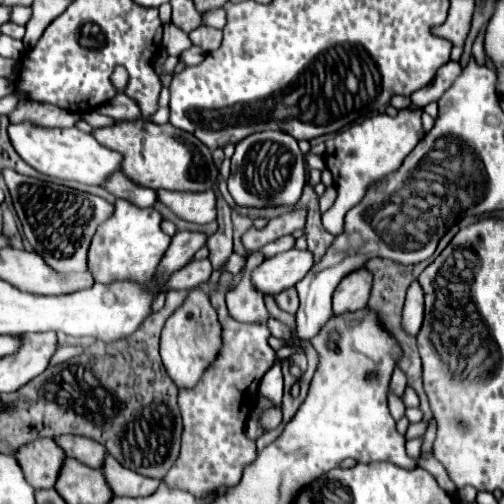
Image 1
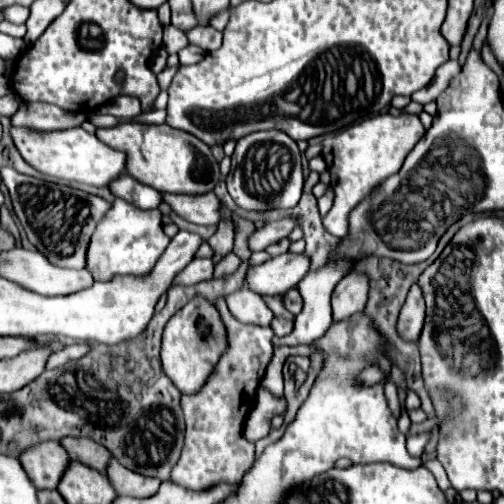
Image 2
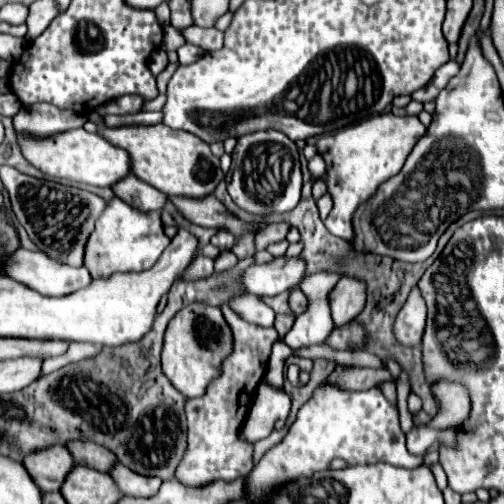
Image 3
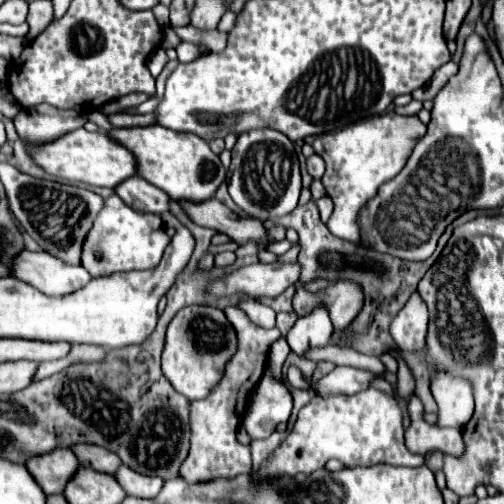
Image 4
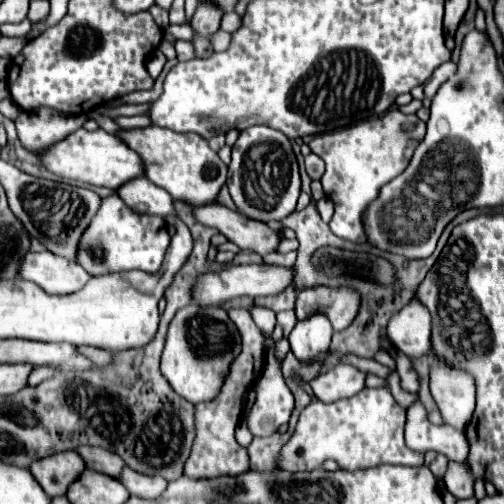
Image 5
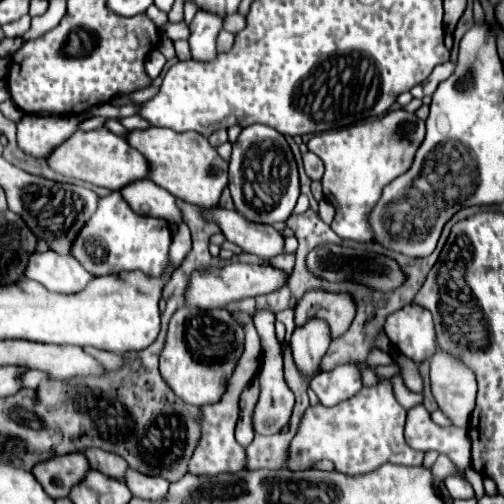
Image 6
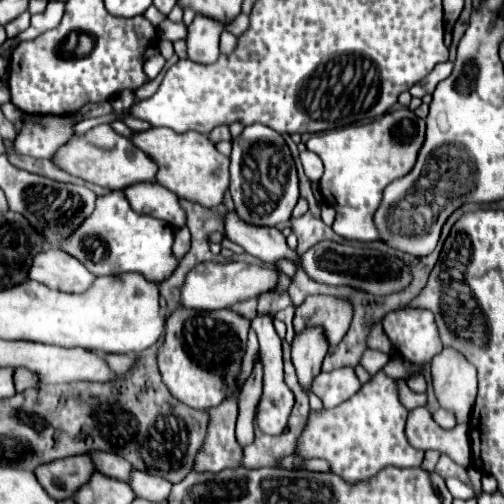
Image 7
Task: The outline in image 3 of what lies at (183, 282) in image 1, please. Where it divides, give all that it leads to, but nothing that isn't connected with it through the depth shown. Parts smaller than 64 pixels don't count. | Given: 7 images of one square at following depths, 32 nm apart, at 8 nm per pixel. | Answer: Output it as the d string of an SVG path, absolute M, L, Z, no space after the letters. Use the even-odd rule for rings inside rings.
M198 256L182 273L185 280L194 280L200 276L210 276L214 272L214 259Z

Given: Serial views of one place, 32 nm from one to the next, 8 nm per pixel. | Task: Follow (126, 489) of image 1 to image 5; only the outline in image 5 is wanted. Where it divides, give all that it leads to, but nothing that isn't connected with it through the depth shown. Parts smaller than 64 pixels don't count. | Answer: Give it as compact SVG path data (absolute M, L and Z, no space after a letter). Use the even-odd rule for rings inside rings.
M124 468L124 472L120 474L120 482L126 484L132 496L148 498L148 500L158 498L168 486L168 482L162 476L144 476L132 468Z

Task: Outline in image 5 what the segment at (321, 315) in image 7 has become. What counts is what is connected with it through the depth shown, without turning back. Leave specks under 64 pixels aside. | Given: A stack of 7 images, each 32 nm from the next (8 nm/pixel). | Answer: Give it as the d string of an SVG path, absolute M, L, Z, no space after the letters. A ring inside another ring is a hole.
M308 288L296 298L296 318L306 320L314 314L324 314L334 332L342 332L356 316L358 296L350 288Z

